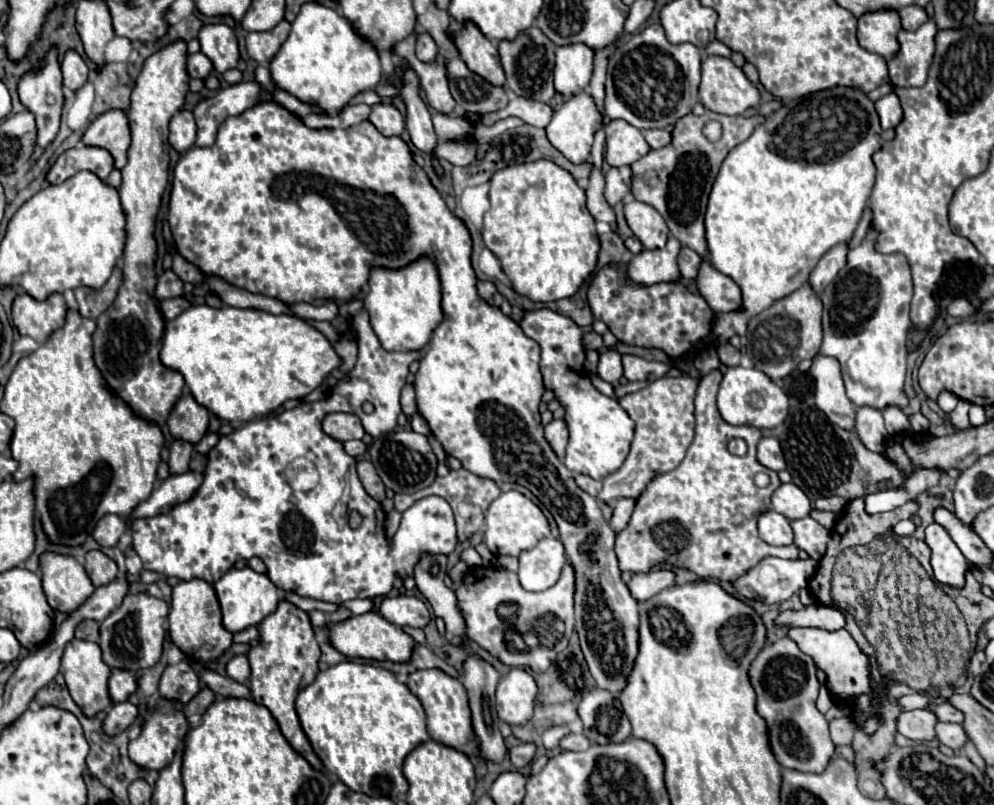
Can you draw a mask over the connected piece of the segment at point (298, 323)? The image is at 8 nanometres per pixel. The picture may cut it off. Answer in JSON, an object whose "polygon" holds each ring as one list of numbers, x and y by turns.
{"polygon":[[208,304,190,306,184,314,166,322,160,360,178,370,196,402,222,420,252,420,282,406,286,400,304,398,316,390,324,378,342,364,330,340,312,324,290,314,270,314,256,308,212,308]]}

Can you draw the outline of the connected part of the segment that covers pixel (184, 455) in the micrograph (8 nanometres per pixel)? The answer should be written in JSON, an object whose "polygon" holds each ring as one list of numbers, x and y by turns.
{"polygon":[[174,440,170,446,170,472,172,474,182,474,188,472,188,464,190,464,190,456,192,456,192,444,184,442,184,440]]}

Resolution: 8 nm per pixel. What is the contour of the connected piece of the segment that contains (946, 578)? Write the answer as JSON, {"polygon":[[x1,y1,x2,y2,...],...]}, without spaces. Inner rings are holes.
{"polygon":[[932,524,926,528,926,544,932,548,934,580,956,588,964,586,964,572,970,564,966,562,958,546,952,542,950,534,938,524]]}

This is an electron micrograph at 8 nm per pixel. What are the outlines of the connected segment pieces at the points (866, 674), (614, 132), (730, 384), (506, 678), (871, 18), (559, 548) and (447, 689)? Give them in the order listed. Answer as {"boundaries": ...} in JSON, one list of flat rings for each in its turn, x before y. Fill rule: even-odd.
{"boundaries":[[[796,628,788,630,788,636,804,650,804,654,812,656,816,666,826,672,828,676,828,690,830,694,840,700,840,702,852,702,864,692,870,692,868,678,870,678,870,662,868,656,862,654,854,638,842,628,838,632,828,632,828,630,816,630,816,628]],[[610,120,604,126,604,134,606,134,604,160,610,166,634,164,650,150,642,132,624,120]],[[728,368,718,392,718,410,730,424,748,424,754,428,776,428,789,414,789,395,756,368]],[[512,668,500,678,496,690,500,720,508,724,526,724,532,718,536,694,538,686,534,676,524,668]],[[880,10,872,14,864,14,858,18,858,42,864,50,884,56,884,60,892,60,898,54,898,30,900,18,894,10]],[[556,538,540,540,532,550,522,552,518,558,520,558,518,570,520,584,524,590,530,592,542,592,554,586,566,562,564,544]],[[418,670,410,674,406,686,422,702,428,718,428,734,434,742,456,748,464,754,472,754,478,748,478,738,472,728,472,714,468,706,468,696,460,680,444,674,442,670]]]}

